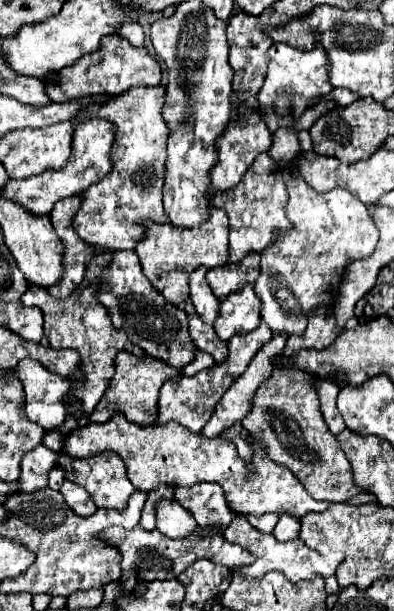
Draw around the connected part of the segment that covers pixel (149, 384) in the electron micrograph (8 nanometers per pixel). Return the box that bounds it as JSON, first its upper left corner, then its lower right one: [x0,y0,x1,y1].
[85,351,179,425]

